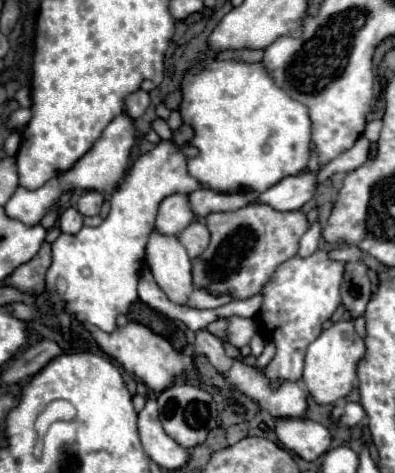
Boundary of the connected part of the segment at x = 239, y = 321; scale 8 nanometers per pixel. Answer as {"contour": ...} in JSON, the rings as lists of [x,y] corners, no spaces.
{"contour":[[[229,317],[229,327],[227,327],[227,337],[229,343],[233,343],[235,347],[243,347],[251,341],[251,337],[255,335],[255,325],[253,319],[245,319],[245,317]]]}

